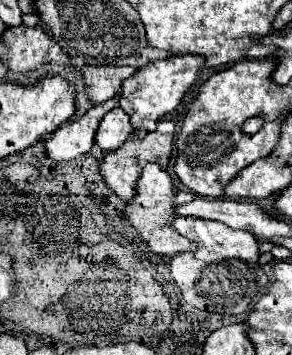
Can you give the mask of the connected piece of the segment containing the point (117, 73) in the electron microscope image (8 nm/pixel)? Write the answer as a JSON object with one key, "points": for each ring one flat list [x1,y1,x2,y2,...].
{"points":[[83,66,87,94,93,104,101,104,121,92,121,82,133,76,133,66]]}

